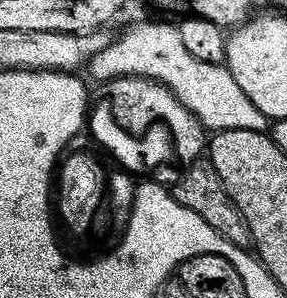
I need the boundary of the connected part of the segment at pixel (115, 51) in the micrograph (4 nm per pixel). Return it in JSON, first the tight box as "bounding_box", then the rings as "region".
{"bounding_box":[87,19,271,133],"region":[[[145,19],[142,23],[131,24],[118,39],[117,36],[110,38],[109,44],[99,49],[99,53],[95,53],[95,57],[89,59],[87,71],[97,79],[105,79],[104,81],[122,79],[124,75],[138,75],[144,79],[153,79],[165,86],[188,111],[195,113],[202,127],[213,133],[231,129],[265,131],[271,123],[262,111],[255,109],[255,101],[251,101],[247,93],[239,89],[239,81],[231,77],[228,67],[211,61],[199,61],[199,57],[194,57],[183,46],[183,40],[179,38],[179,29],[172,22],[156,23],[153,19]]]}

